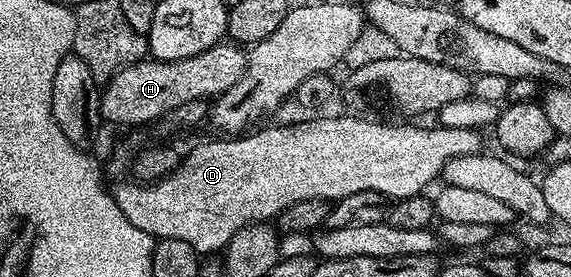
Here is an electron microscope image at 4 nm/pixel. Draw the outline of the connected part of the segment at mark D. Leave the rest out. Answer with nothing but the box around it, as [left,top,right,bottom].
[112,113,483,257]

